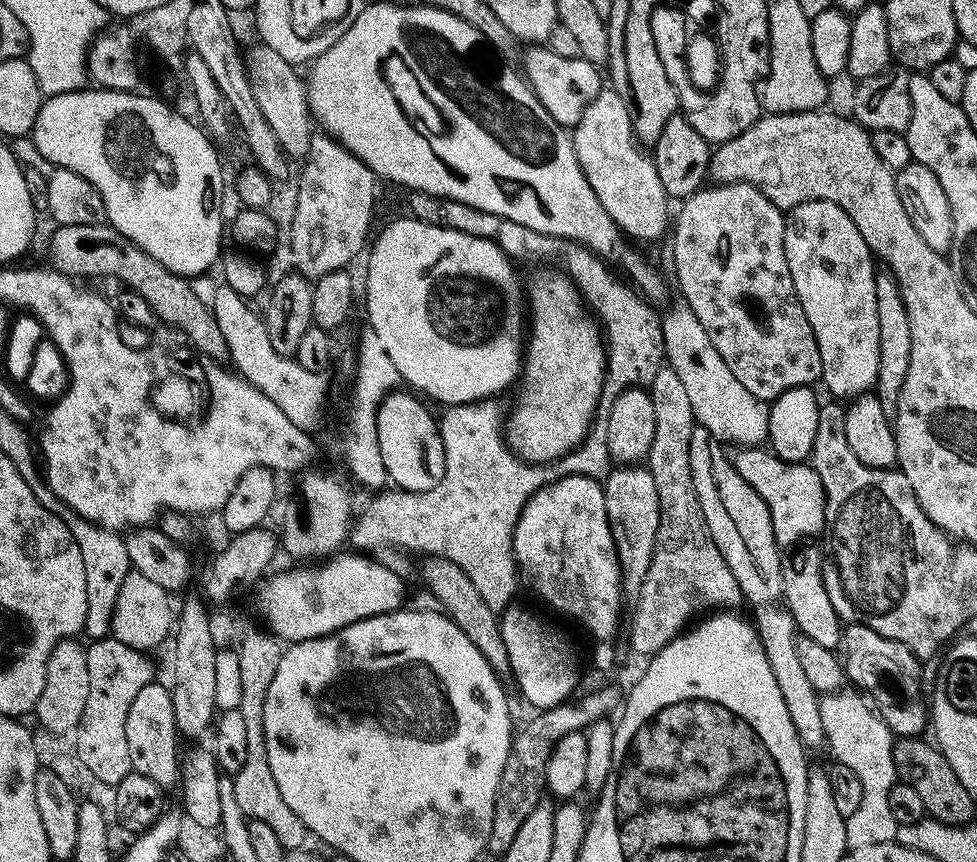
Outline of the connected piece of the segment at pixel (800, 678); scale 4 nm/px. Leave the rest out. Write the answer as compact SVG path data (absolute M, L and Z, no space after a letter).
M693 427L690 438L690 466L696 491L696 502L709 534L737 579L745 601L752 603L756 615L754 626L758 631L764 652L778 678L778 688L786 698L790 722L800 736L805 749L824 748L826 744L822 711L819 709L821 693L806 678L806 670L799 658L798 629L788 604L784 601L784 579L780 569L780 548L774 538L774 526L766 502L738 474L735 463L724 453L725 445L706 428Z

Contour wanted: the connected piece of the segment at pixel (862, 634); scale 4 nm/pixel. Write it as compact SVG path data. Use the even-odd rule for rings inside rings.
M852 622L844 628L844 639L842 641L842 648L843 651L848 651L848 657L843 657L843 667L846 669L847 679L851 681L853 684L856 683L858 687L857 689L863 690L871 699L874 701L875 707L878 709L880 716L883 717L886 726L888 726L892 734L896 738L920 738L925 735L926 729L929 727L930 724L930 712L929 709L926 707L926 700L924 704L924 692L920 689L920 664L922 664L921 657L916 656L914 653L909 650L909 648L904 645L902 642L898 642L894 638L886 638L882 634L878 634L878 630L874 630L870 626L866 624L862 624L859 622Z

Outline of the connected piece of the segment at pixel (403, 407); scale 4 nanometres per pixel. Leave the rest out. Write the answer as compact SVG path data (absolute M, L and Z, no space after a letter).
M408 390L400 391L388 392L380 409L376 411L382 464L386 468L389 481L397 489L415 493L434 490L434 486L442 482L446 466L444 443L437 417L432 417L431 410L427 408L429 405L419 395Z

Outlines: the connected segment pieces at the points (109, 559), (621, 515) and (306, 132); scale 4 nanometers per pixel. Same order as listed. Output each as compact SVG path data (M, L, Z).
M40 483L32 488L36 495L50 511L55 514L74 534L74 542L78 542L78 550L82 550L82 566L86 566L86 606L88 617L84 623L83 635L89 641L103 640L112 631L112 616L115 614L115 604L118 602L119 591L123 583L130 577L132 559L128 553L125 537L119 531L102 528L82 518L65 500L60 500L48 489L47 483Z
M616 466L603 481L606 512L612 527L612 537L616 542L616 552L620 555L620 570L627 583L639 586L648 573L654 554L655 536L660 534L660 496L658 482L647 466Z
M263 46L257 47L256 61L251 61L250 75L252 78L252 89L254 90L254 98L258 98L258 106L262 106L262 114L266 114L266 122L270 122L270 127L274 129L274 135L278 138L278 142L282 142L282 150L286 150L286 154L293 161L303 161L307 157L311 148L311 142L314 135L314 117L308 106L308 85L303 75L299 76L297 69L290 62L286 62L286 58L282 58L282 54L278 54L274 50Z

